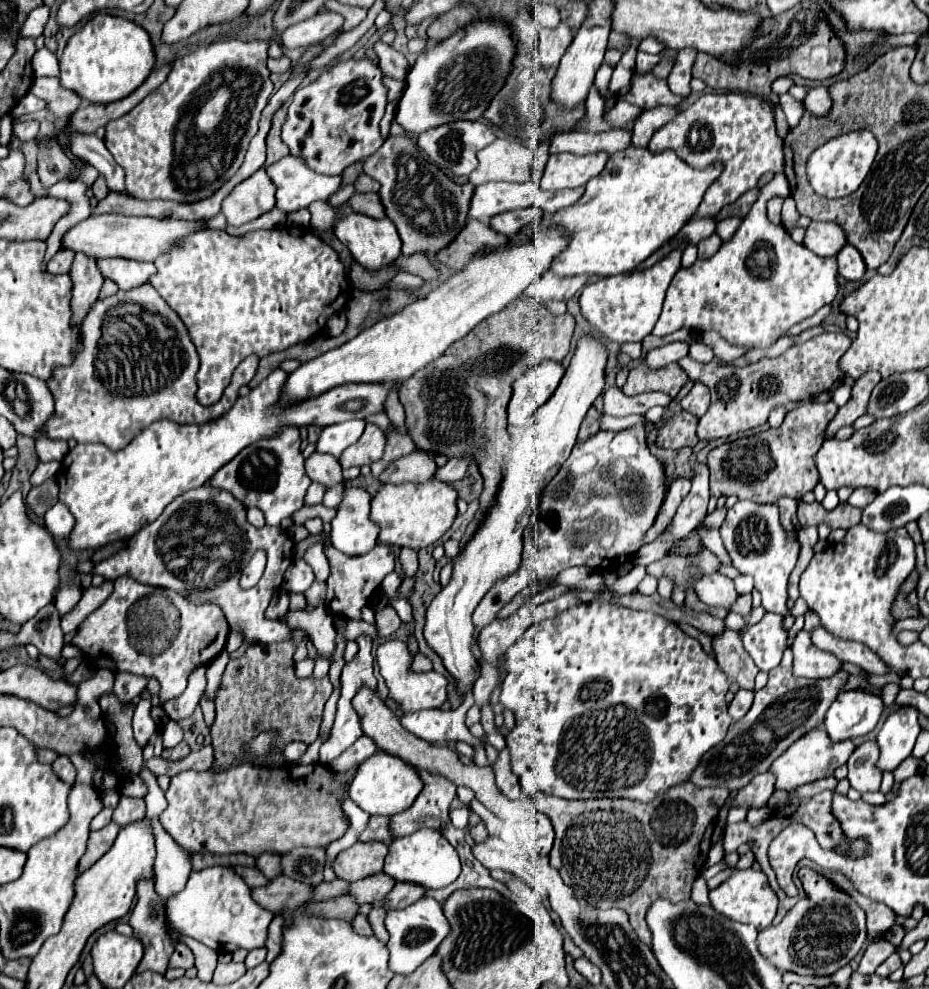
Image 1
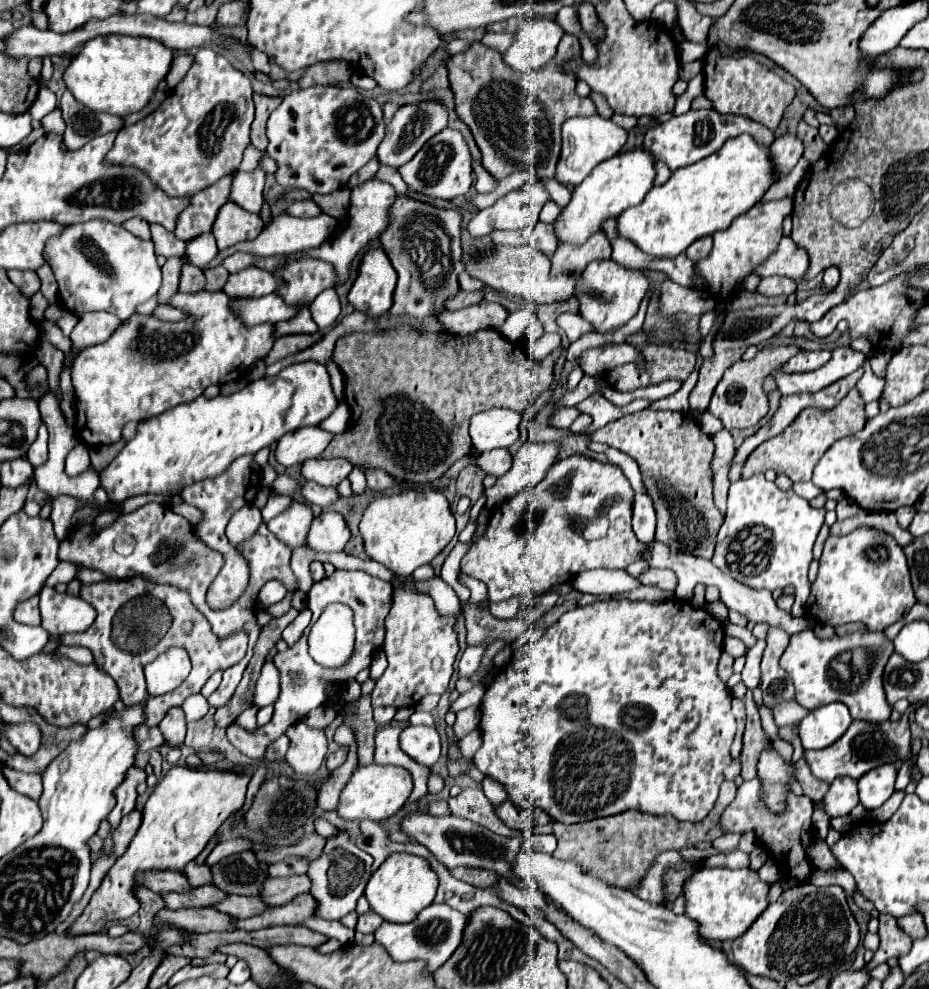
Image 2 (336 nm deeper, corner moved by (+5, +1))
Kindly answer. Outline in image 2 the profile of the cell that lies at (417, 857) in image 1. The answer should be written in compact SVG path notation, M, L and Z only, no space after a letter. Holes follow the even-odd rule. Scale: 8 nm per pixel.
M392 853L370 877L366 885L366 899L370 909L392 923L410 923L426 905L434 901L438 889L438 875L430 863L418 855Z

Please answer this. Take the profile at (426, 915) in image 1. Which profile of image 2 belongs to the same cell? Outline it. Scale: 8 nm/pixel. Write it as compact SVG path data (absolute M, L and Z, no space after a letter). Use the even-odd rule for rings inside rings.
M430 903L410 923L388 923L388 921L384 921L376 929L374 937L378 943L382 943L388 949L388 953L392 955L394 961L422 959L428 963L430 973L434 973L434 969L440 967L440 963L448 961L452 951L460 945L466 921L468 921L468 917L462 915L460 911L456 911L444 903Z

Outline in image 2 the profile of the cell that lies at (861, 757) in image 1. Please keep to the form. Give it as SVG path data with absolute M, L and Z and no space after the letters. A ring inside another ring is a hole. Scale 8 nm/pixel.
M836 777L822 801L830 817L848 815L858 805L858 781L850 777Z

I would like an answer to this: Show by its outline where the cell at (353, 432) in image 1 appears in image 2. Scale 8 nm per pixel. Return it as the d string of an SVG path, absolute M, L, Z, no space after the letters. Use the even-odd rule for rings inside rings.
M304 427L292 431L278 441L276 459L286 467L304 463L306 459L316 459L316 455L320 455L332 439L334 433L324 431L320 427Z

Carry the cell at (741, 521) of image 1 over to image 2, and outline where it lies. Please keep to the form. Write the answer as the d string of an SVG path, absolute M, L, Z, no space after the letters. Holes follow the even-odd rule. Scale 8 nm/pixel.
M764 475L740 479L730 485L728 511L716 537L712 563L752 589L774 591L792 585L796 589L792 615L804 615L810 593L808 565L812 561L812 545L824 525L824 513L824 509L812 509L794 491L778 489Z

